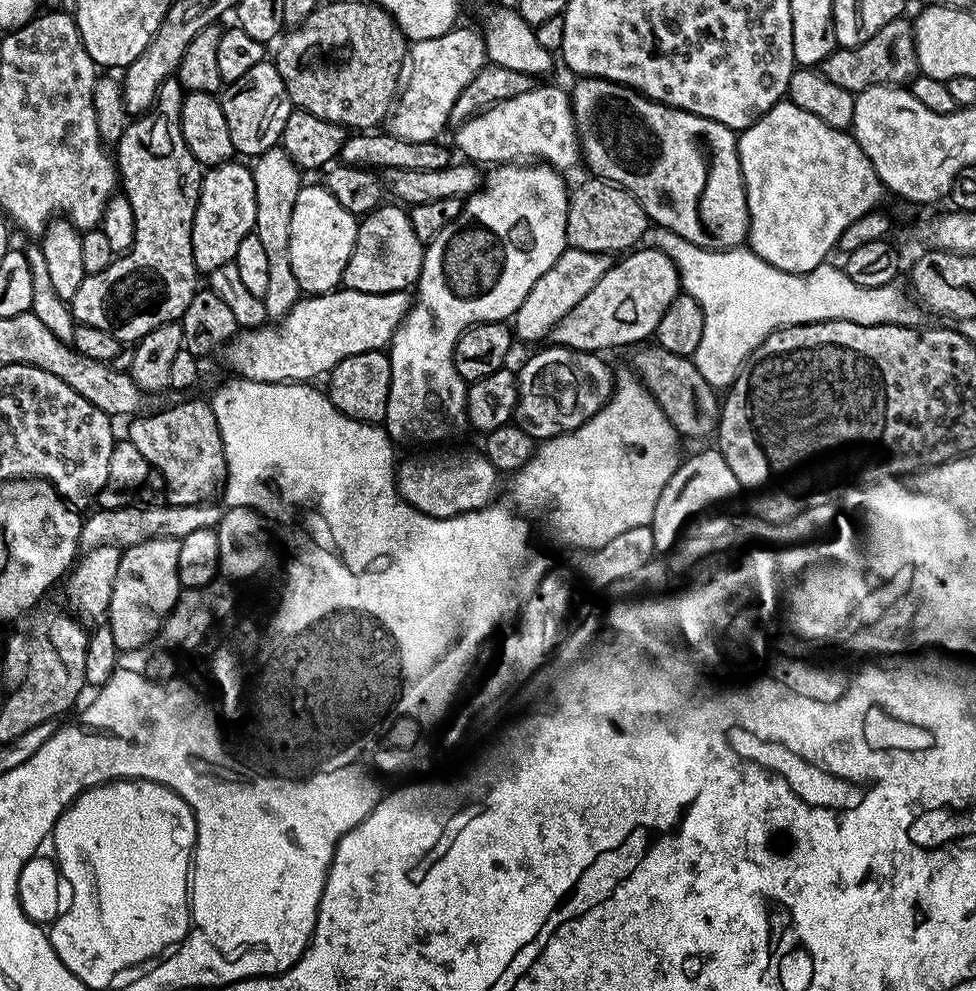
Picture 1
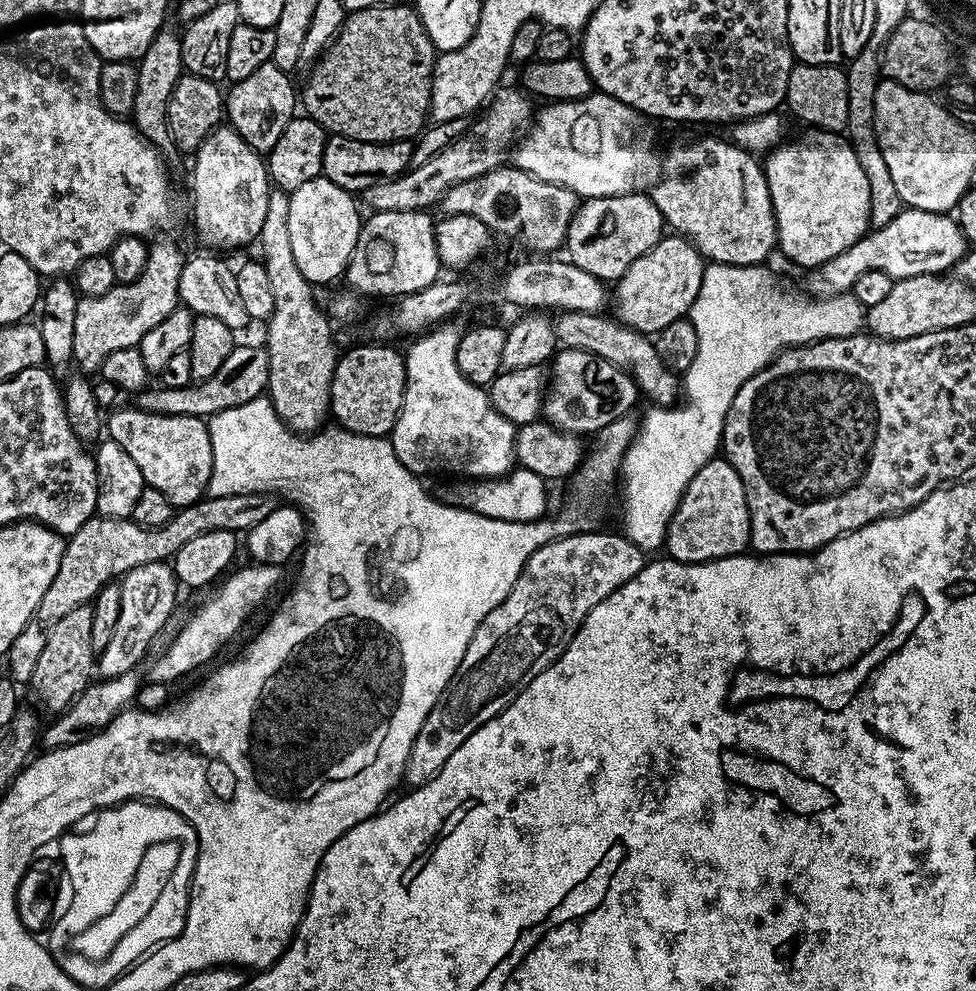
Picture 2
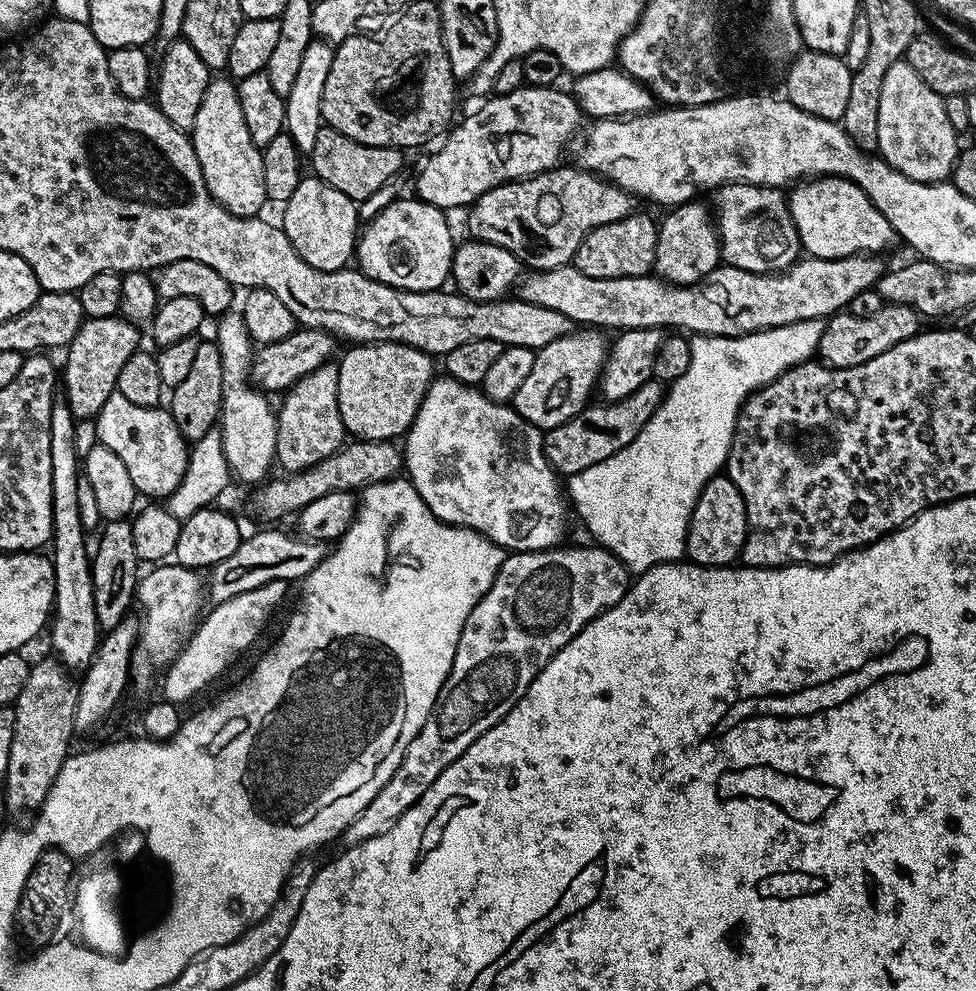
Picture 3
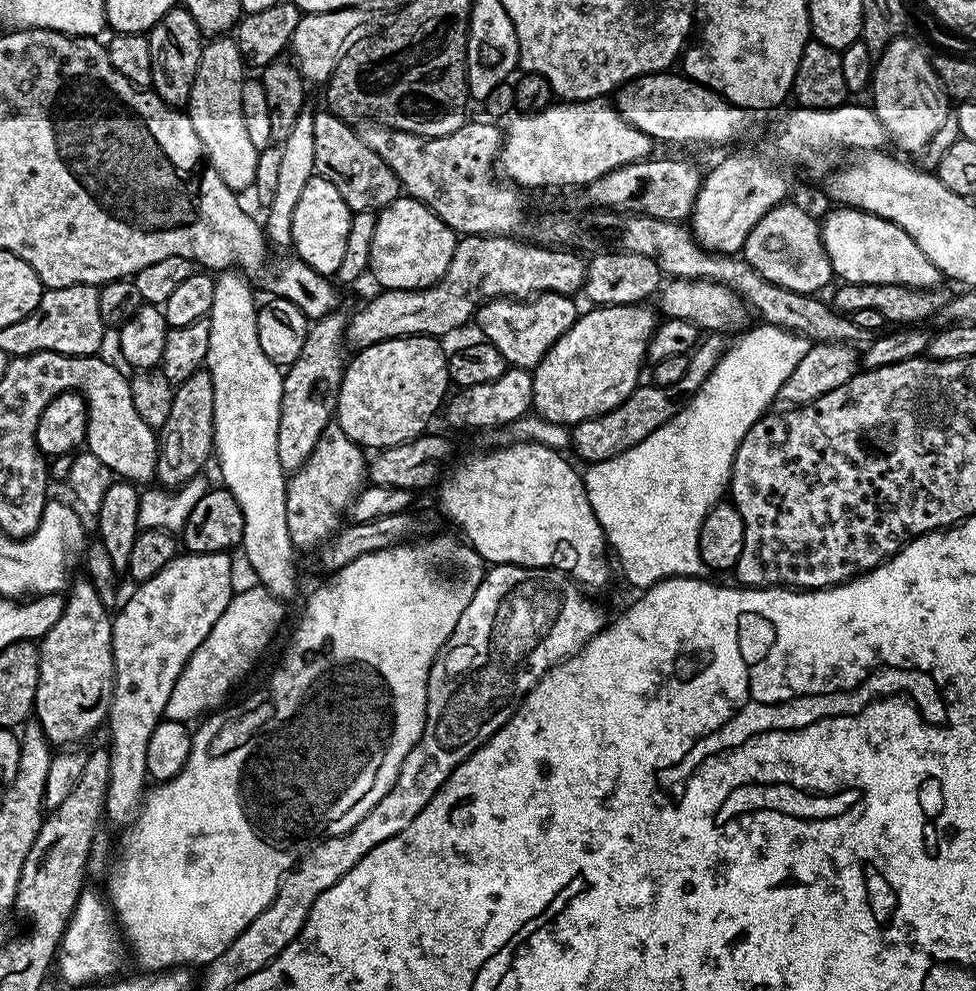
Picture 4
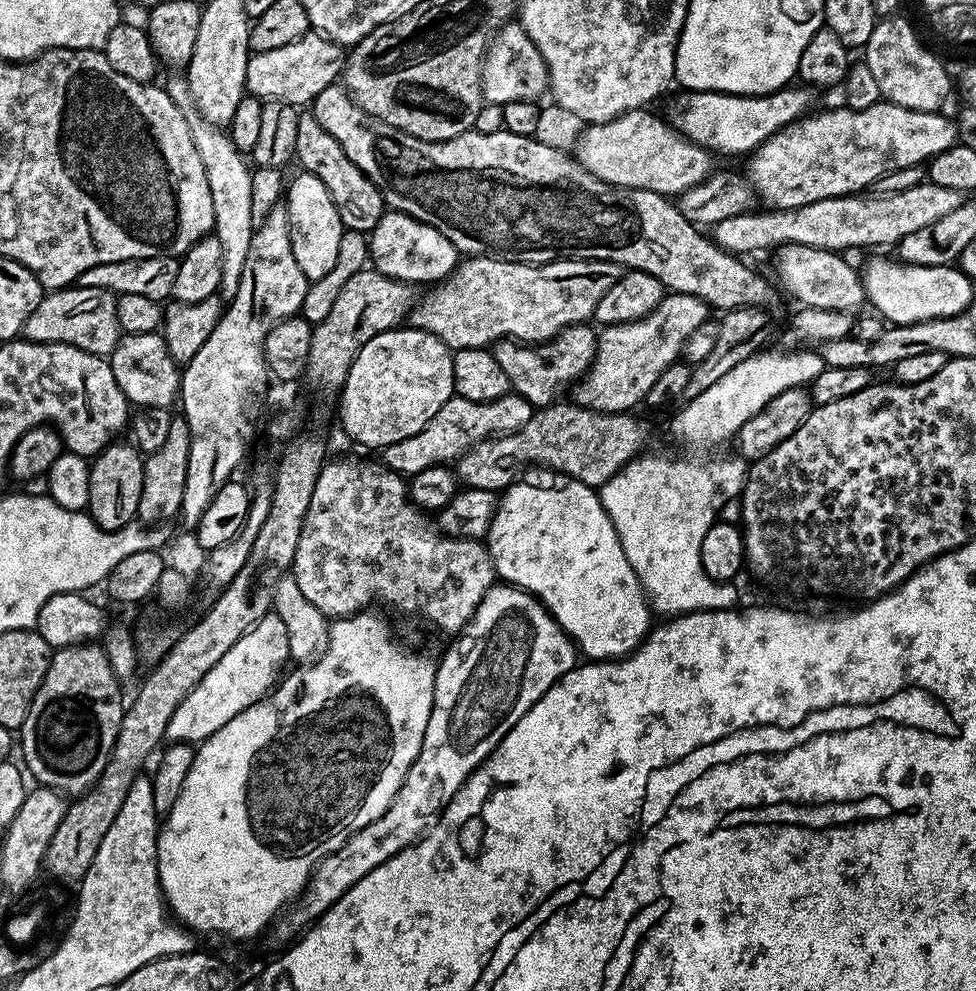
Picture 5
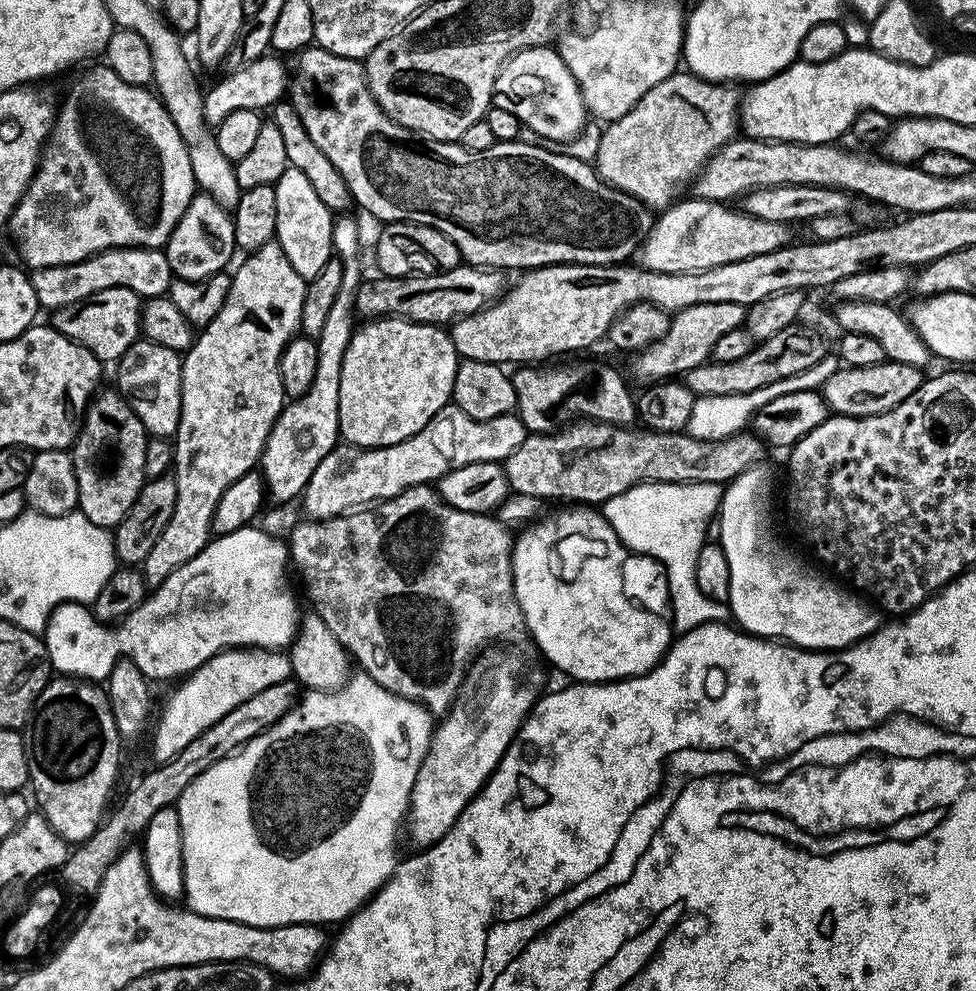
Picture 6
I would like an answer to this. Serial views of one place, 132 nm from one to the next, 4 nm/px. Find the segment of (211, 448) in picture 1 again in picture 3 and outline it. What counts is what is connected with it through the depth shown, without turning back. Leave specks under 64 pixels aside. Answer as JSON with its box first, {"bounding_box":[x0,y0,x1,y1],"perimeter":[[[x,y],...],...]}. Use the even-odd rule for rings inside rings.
{"bounding_box":[95,392,190,498],"perimeter":[[[113,392],[110,398],[106,398],[106,406],[102,406],[100,415],[95,417],[96,437],[99,443],[106,445],[118,458],[122,458],[123,465],[130,473],[137,493],[144,498],[167,498],[182,482],[182,478],[188,470],[188,453],[190,451],[189,441],[178,430],[171,411],[167,407],[157,406],[147,408],[146,406],[134,406],[127,398],[122,398],[120,392]]]}

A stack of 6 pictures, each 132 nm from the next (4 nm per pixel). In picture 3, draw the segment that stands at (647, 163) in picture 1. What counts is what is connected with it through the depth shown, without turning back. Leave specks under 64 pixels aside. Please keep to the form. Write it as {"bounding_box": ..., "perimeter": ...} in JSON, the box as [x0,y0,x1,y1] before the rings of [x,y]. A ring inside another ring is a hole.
{"bounding_box":[714,184,802,272],"perimeter":[[[722,184],[715,189],[715,196],[714,223],[720,234],[720,254],[727,267],[751,272],[783,272],[796,263],[802,252],[800,239],[788,209],[787,195],[781,189],[767,188],[761,184]]]}

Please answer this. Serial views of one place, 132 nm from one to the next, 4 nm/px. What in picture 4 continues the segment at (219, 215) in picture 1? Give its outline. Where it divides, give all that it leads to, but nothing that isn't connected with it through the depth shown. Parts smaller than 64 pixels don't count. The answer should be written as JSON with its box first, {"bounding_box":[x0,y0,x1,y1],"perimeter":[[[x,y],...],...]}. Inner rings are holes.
{"bounding_box":[187,35,260,194],"perimeter":[[[227,35],[209,39],[202,50],[198,74],[187,102],[194,134],[202,138],[208,165],[218,170],[218,178],[222,178],[230,191],[237,194],[244,194],[247,188],[249,191],[255,185],[260,157],[259,151],[250,143],[246,122],[242,118],[242,86],[245,79],[246,65],[235,39]]]}

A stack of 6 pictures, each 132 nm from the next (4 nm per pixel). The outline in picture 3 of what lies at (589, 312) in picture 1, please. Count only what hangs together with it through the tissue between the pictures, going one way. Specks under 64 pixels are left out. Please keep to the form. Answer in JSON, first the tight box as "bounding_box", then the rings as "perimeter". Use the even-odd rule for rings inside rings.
{"bounding_box":[655,202,721,284],"perimeter":[[[701,202],[677,204],[658,224],[655,275],[670,284],[696,284],[721,267],[720,234],[716,231],[710,208]]]}

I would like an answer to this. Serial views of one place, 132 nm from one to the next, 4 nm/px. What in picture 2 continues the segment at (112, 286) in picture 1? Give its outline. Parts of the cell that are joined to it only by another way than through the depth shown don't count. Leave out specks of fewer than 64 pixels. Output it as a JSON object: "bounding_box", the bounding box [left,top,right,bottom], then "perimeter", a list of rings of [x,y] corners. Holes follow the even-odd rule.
{"bounding_box":[72,26,185,373],"perimeter":[[[171,26],[161,28],[156,33],[156,37],[152,39],[152,45],[138,60],[138,98],[134,98],[131,119],[134,121],[136,129],[164,154],[168,154],[168,151],[171,153],[174,148],[168,133],[170,94],[174,94],[174,86],[178,82],[178,78],[185,75],[180,38],[181,33],[175,32]],[[160,240],[156,245],[153,243],[149,247],[146,270],[142,270],[142,274],[138,274],[138,278],[134,278],[134,282],[129,284],[116,283],[113,288],[106,290],[106,294],[85,296],[80,299],[78,302],[78,314],[74,318],[74,350],[72,351],[72,359],[75,367],[81,373],[99,373],[106,354],[114,354],[122,351],[124,348],[137,347],[140,339],[149,330],[154,330],[154,326],[158,326],[158,322],[162,322],[162,318],[166,318],[166,314],[170,314],[177,308],[180,304],[178,278],[182,274],[182,266],[185,259],[185,253],[180,253],[180,248],[174,241]]]}

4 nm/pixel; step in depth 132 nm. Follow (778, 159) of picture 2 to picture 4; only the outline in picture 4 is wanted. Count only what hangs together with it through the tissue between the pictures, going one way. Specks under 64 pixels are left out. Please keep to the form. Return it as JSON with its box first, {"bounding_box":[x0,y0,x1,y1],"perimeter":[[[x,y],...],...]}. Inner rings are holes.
{"bounding_box":[820,206,942,288],"perimeter":[[[836,206],[823,217],[820,237],[833,273],[846,284],[897,284],[934,288],[942,277],[934,262],[918,250],[918,242],[894,222],[858,208]]]}

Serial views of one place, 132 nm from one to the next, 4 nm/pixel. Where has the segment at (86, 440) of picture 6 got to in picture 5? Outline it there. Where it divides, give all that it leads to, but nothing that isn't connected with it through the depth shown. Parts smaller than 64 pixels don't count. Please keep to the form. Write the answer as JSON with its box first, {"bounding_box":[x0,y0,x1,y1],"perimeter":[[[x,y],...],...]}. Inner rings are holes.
{"bounding_box":[86,443,144,532],"perimeter":[[[120,443],[109,444],[90,464],[90,498],[86,511],[98,527],[108,532],[133,523],[142,498],[144,456],[131,443]]]}

